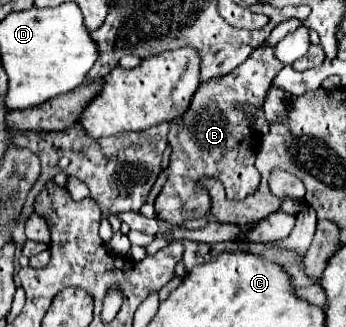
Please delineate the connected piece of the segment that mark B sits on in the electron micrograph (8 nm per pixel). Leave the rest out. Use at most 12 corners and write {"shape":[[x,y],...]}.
{"shape":[[261,43],[201,83],[169,121],[169,175],[155,209],[207,215],[201,177],[231,199],[257,191],[261,107],[283,63]]}

